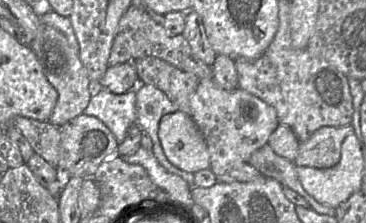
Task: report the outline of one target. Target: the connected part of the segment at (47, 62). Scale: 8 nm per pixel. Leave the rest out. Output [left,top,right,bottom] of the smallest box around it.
[28,23,92,127]

